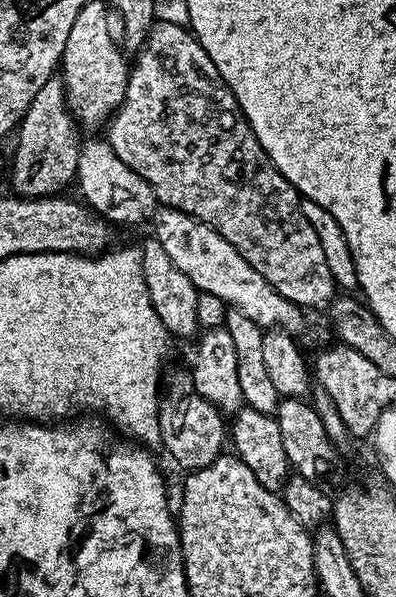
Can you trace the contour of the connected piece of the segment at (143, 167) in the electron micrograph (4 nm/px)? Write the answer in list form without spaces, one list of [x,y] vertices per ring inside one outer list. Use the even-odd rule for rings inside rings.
[[[157,20],[135,57],[126,95],[106,125],[106,139],[114,147],[114,155],[150,183],[161,206],[182,211],[218,231],[278,295],[305,310],[327,310],[338,296],[338,286],[326,263],[318,231],[302,215],[300,194],[258,143],[238,99],[218,75],[214,59],[198,43],[195,33],[178,23]]]

